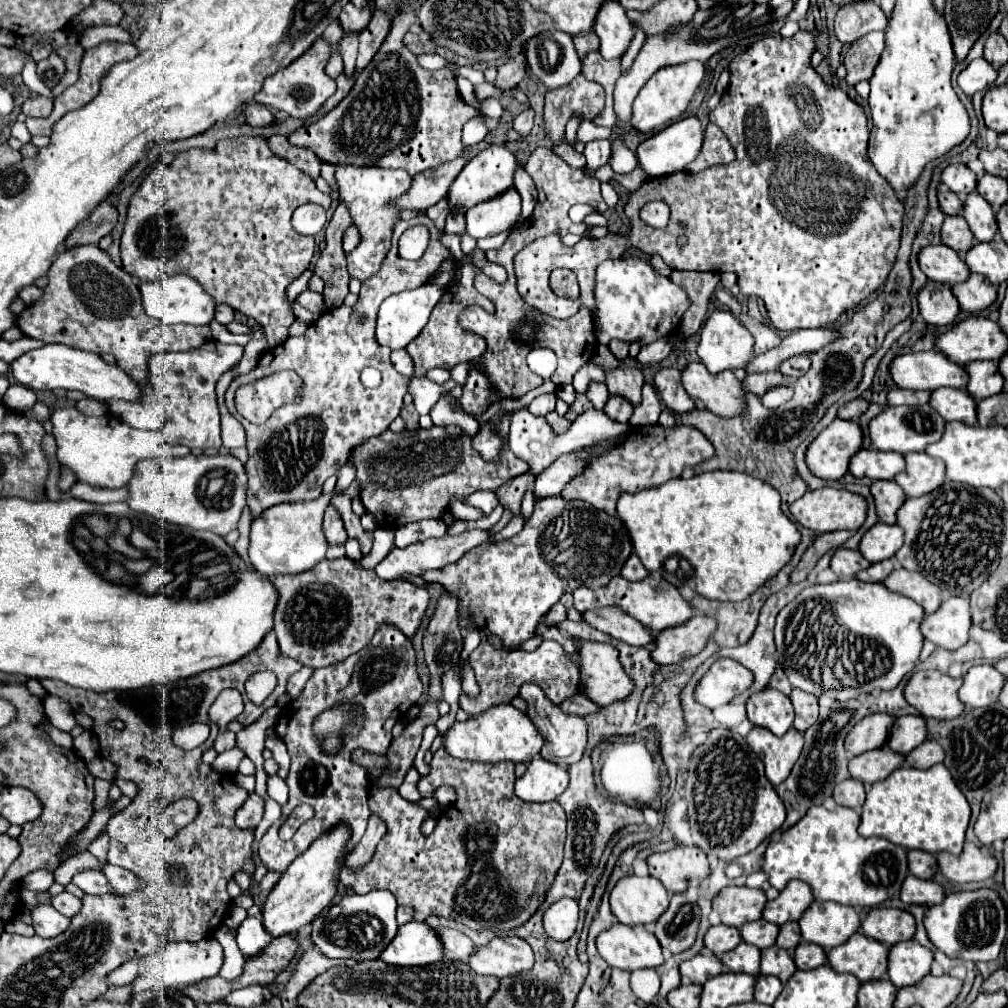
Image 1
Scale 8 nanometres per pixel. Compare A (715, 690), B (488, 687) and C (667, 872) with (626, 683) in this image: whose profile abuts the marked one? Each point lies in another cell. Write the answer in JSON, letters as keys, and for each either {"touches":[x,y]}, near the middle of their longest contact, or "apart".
{"A":"apart","B":{"touches":[579,673]},"C":"apart"}

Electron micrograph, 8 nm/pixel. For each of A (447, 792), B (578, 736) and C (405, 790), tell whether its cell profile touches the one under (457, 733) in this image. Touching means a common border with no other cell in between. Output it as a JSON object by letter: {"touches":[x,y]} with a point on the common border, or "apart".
{"A":"apart","B":{"touches":[539,733]},"C":"apart"}

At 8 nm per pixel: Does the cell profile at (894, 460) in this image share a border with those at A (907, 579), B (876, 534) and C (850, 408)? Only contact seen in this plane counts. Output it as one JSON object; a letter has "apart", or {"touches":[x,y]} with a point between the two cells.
{"A":"apart","B":"apart","C":"apart"}

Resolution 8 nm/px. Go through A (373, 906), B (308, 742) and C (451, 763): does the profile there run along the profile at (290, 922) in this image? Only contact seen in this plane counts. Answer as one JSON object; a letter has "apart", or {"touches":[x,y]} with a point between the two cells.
{"A":{"touches":[320,914]},"B":{"touches":[320,836]},"C":{"touches":[340,870]}}

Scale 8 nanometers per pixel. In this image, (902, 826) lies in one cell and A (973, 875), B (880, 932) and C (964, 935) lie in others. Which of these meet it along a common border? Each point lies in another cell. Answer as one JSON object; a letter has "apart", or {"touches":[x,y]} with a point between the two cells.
{"A":{"touches":[952,853]},"B":"apart","C":"apart"}

